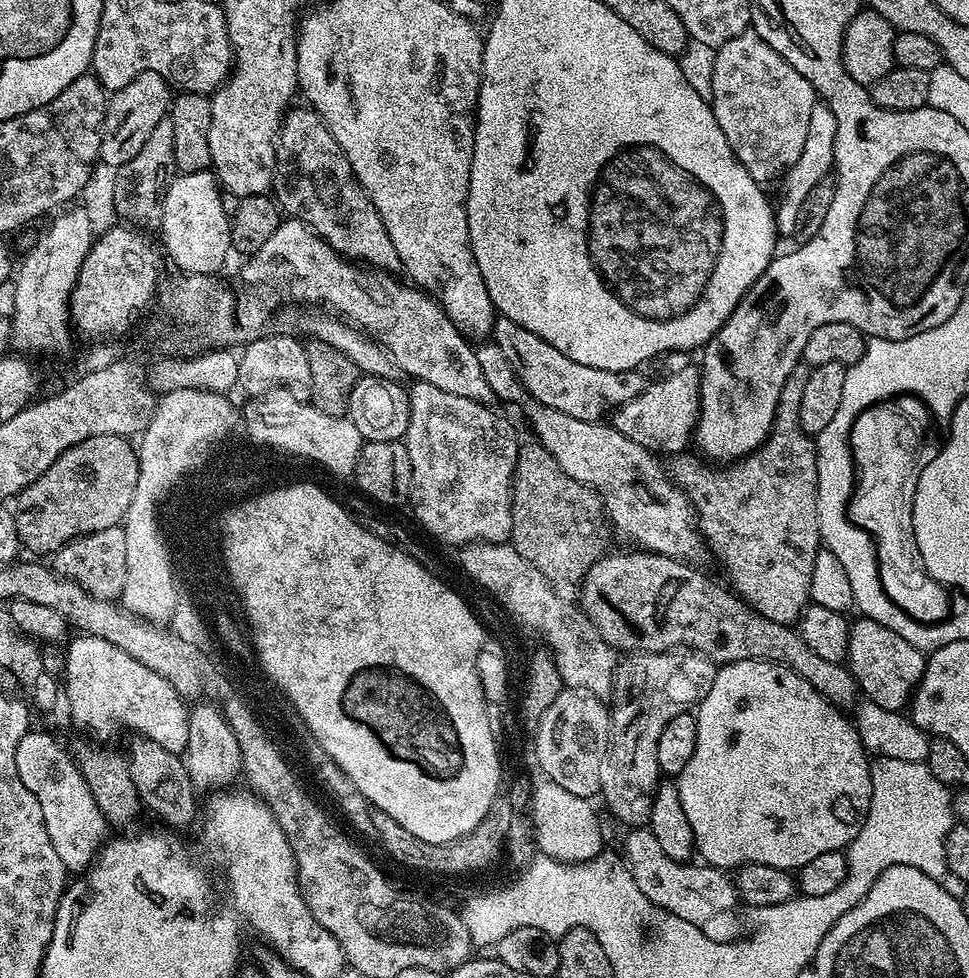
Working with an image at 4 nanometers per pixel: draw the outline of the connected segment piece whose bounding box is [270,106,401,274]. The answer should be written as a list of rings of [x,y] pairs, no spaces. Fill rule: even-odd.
[[[293,107],[285,112],[284,121],[280,124],[276,150],[276,171],[272,177],[270,189],[276,204],[291,219],[301,220],[306,227],[311,228],[316,235],[322,237],[336,251],[337,256],[353,262],[363,262],[381,272],[399,273],[401,266],[398,250],[394,250],[394,242],[390,242],[390,238],[382,226],[382,220],[376,213],[374,202],[370,202],[366,190],[358,182],[342,146],[338,146],[338,142],[334,142],[334,134],[330,134],[330,130],[324,125],[318,113],[313,112],[311,107],[303,107]]]

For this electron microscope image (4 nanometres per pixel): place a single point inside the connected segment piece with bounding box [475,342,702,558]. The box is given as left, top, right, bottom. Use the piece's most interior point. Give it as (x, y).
(637, 493)

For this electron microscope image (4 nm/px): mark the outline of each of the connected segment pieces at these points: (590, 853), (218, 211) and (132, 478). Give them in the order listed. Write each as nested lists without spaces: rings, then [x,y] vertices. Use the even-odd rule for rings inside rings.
[[[544,778],[531,791],[530,811],[535,841],[539,851],[563,862],[584,862],[603,851],[602,828],[598,816],[587,797],[571,794],[554,781]]]
[[[215,172],[179,173],[166,190],[162,206],[162,222],[158,229],[164,235],[163,251],[177,264],[181,273],[189,276],[210,276],[233,251],[230,213],[222,206],[222,189]]]
[[[102,434],[66,450],[42,478],[14,498],[12,517],[21,545],[27,551],[51,554],[78,536],[117,527],[134,502],[139,473],[140,457],[127,436]]]

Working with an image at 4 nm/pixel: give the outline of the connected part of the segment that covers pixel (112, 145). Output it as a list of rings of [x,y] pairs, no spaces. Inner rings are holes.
[[[143,72],[135,76],[126,86],[107,97],[108,108],[104,112],[104,129],[100,131],[100,159],[109,170],[122,167],[138,150],[142,150],[146,138],[150,138],[154,126],[166,119],[170,112],[170,101],[174,92],[170,85],[164,81],[162,74]]]

